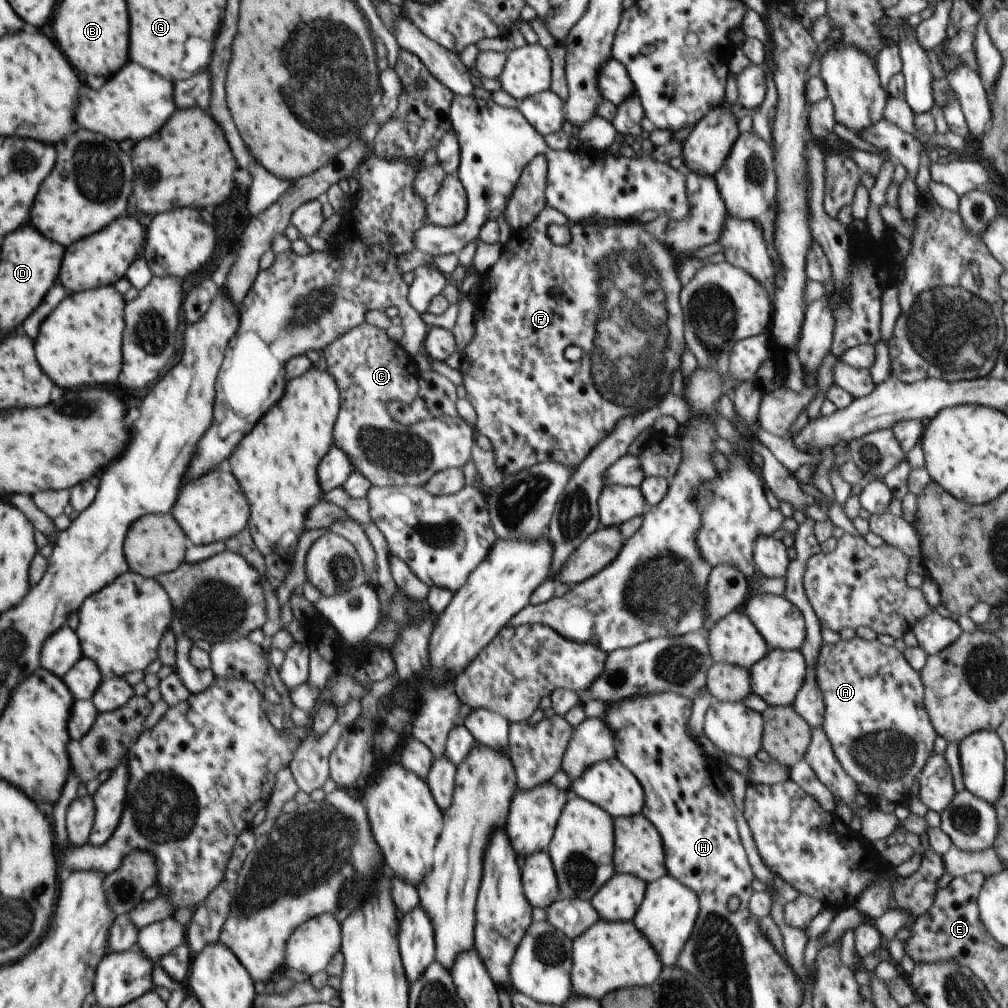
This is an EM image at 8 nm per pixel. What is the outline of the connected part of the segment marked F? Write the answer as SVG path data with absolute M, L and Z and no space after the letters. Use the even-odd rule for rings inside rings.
M550 204L542 209L542 212L526 227L524 230L516 230L512 232L510 239L506 244L501 246L501 256L496 265L484 276L482 276L479 284L478 291L476 292L476 296L474 296L474 306L476 309L475 312L475 328L474 328L474 338L468 347L464 350L462 354L462 362L458 370L462 374L464 379L463 385L466 388L466 399L470 401L472 407L476 411L476 415L478 416L478 422L474 426L476 433L479 435L485 435L486 438L490 440L492 444L492 451L495 455L495 462L498 466L498 469L503 473L504 476L514 475L521 470L530 468L532 465L538 463L545 463L546 461L556 461L560 464L563 464L565 467L571 467L575 469L587 456L588 453L603 439L606 438L617 425L617 422L628 415L636 415L638 413L642 413L648 409L656 408L658 406L660 399L667 394L671 389L672 375L675 370L680 370L680 358L682 356L682 352L684 352L685 347L685 336L684 336L684 315L681 307L680 294L683 289L683 284L679 279L677 273L677 264L680 264L681 257L678 256L675 252L672 252L666 244L662 241L657 241L654 237L651 237L650 234L642 234L642 224L635 219L626 221L620 221L618 224L616 223L608 223L604 222L588 222L586 224L582 223L572 223L570 224L569 218L561 212L558 212L555 208L552 208ZM550 224L565 224L569 226L570 230L570 241L566 245L556 245L552 243L552 240L548 237L548 226ZM568 346L580 346L582 348L584 354L581 356L581 359L578 359L576 362L570 361L564 357L564 350L568 348Z

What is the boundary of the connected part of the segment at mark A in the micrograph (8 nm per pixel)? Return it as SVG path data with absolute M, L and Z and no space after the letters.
M858 636L839 640L836 644L823 642L816 658L816 684L825 704L822 729L830 742L836 759L846 774L856 782L861 794L868 798L886 798L904 805L916 778L919 778L928 758L934 754L938 734L926 713L924 686L920 673L905 660L903 653L893 646L884 646L878 639L866 641Z

